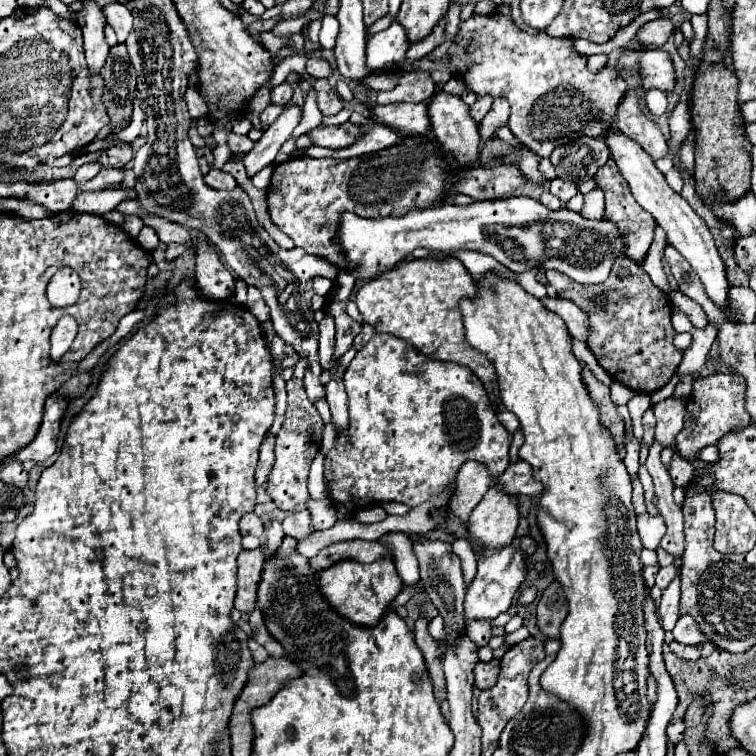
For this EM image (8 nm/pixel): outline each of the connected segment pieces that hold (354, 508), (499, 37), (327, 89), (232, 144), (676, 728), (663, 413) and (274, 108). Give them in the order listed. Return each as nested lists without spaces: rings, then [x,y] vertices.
[[[375,334],[347,366],[345,388],[349,426],[325,456],[325,484],[333,504],[345,506],[351,514],[383,502],[419,506],[447,484],[457,486],[457,472],[467,460],[501,466],[501,472],[509,464],[511,434],[497,420],[483,382],[467,366],[437,362],[397,336]]]
[[[473,12],[465,22],[461,22],[459,34],[455,42],[449,46],[447,68],[435,70],[431,74],[435,82],[435,92],[441,92],[445,82],[451,80],[455,74],[463,78],[463,84],[473,94],[507,98],[511,104],[511,116],[507,122],[509,130],[515,134],[515,138],[521,144],[525,144],[527,148],[531,148],[543,158],[549,158],[559,144],[569,144],[571,140],[575,140],[575,136],[591,136],[591,138],[603,140],[607,132],[613,130],[617,106],[627,92],[627,82],[621,78],[617,68],[603,66],[599,72],[589,72],[587,58],[581,56],[573,46],[573,36],[553,38],[553,36],[547,36],[545,32],[527,34],[515,26],[511,16],[503,16],[499,12],[493,12],[493,14]]]
[[[325,78],[315,80],[315,90],[317,90],[319,110],[321,110],[323,116],[337,114],[343,108],[343,100],[339,98],[339,94],[335,90],[331,90],[331,86],[329,86],[329,82]]]
[[[235,132],[229,134],[227,144],[229,144],[229,150],[231,150],[233,154],[247,154],[247,152],[253,148],[253,140],[249,140],[247,136],[239,136],[239,134],[235,134]]]
[[[673,719],[667,726],[667,740],[675,746],[683,739],[685,725],[683,719]]]
[[[669,396],[667,400],[661,400],[653,404],[653,412],[657,418],[655,426],[655,440],[661,442],[663,446],[675,446],[675,436],[683,428],[683,418],[685,418],[685,400]]]
[[[269,104],[263,112],[261,112],[261,122],[263,124],[271,124],[271,122],[275,122],[277,120],[277,116],[279,116],[279,112],[283,112],[283,104]]]

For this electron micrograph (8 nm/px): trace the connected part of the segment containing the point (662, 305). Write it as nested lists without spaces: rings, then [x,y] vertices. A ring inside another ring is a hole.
[[[621,256],[619,260],[615,260],[609,278],[603,284],[577,284],[571,278],[567,278],[561,272],[555,272],[555,270],[547,270],[545,276],[547,276],[549,284],[559,292],[561,298],[575,302],[589,316],[587,346],[593,352],[593,356],[597,358],[599,366],[613,380],[625,384],[627,388],[631,388],[635,392],[653,394],[653,392],[661,390],[669,382],[669,378],[677,372],[677,366],[679,366],[679,360],[681,360],[683,354],[673,346],[675,330],[671,326],[671,304],[663,296],[663,292],[653,286],[651,278],[647,276],[647,272],[643,272],[643,268],[639,268],[639,264],[633,264],[627,256]],[[601,292],[605,292],[607,300],[609,300],[605,310],[601,310],[593,300],[593,296],[599,296]]]

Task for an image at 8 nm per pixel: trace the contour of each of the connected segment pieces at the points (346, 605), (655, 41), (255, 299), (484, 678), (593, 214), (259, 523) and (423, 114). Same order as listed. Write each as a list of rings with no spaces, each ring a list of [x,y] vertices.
[[[389,558],[377,560],[373,564],[359,564],[355,560],[343,560],[321,572],[319,592],[327,596],[327,604],[335,608],[341,616],[347,616],[355,626],[375,626],[385,614],[387,606],[401,592],[403,582],[395,572],[395,564]]]
[[[663,16],[663,18],[657,18],[653,22],[647,22],[639,32],[639,42],[643,46],[653,46],[653,48],[659,48],[667,42],[667,38],[675,32],[675,24],[671,22],[671,18]]]
[[[249,286],[249,296],[245,302],[247,310],[251,310],[253,316],[257,316],[257,320],[263,324],[269,320],[269,306],[265,304],[265,300],[261,298],[261,292],[255,286]]]
[[[491,660],[491,662],[479,662],[475,666],[475,686],[479,690],[487,690],[495,684],[497,676],[499,676],[499,660]]]
[[[599,188],[591,190],[589,194],[585,194],[585,206],[581,210],[581,214],[589,220],[601,220],[605,212],[605,202],[603,202],[603,192]]]
[[[249,512],[241,518],[239,522],[239,528],[241,528],[241,534],[247,536],[247,534],[253,534],[253,536],[261,536],[263,534],[263,520],[261,516],[257,516],[255,512]]]
[[[427,100],[419,104],[389,104],[373,108],[379,122],[389,124],[397,132],[425,134],[431,126],[427,120]]]

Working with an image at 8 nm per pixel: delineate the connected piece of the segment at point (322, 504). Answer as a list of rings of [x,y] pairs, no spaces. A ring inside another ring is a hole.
[[[309,500],[307,502],[307,510],[311,512],[311,520],[313,520],[313,528],[315,530],[325,530],[331,528],[337,520],[335,516],[335,508],[327,504],[327,500]]]

